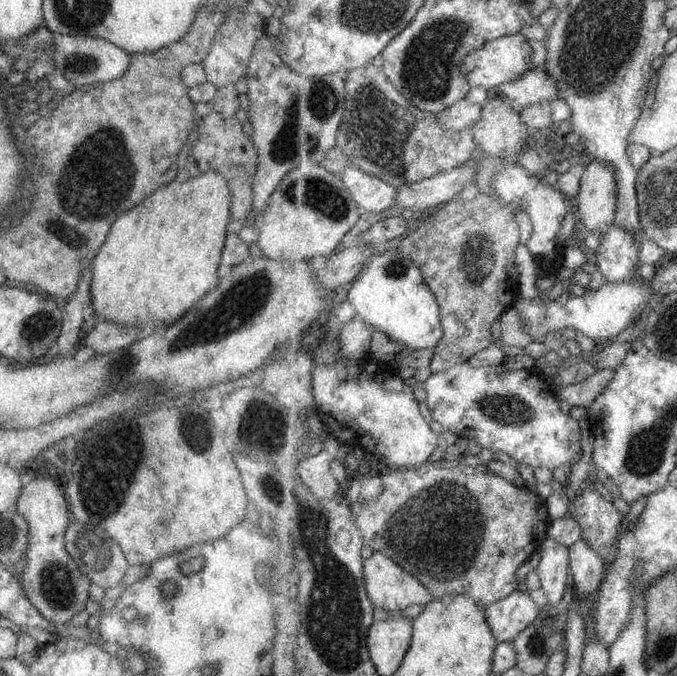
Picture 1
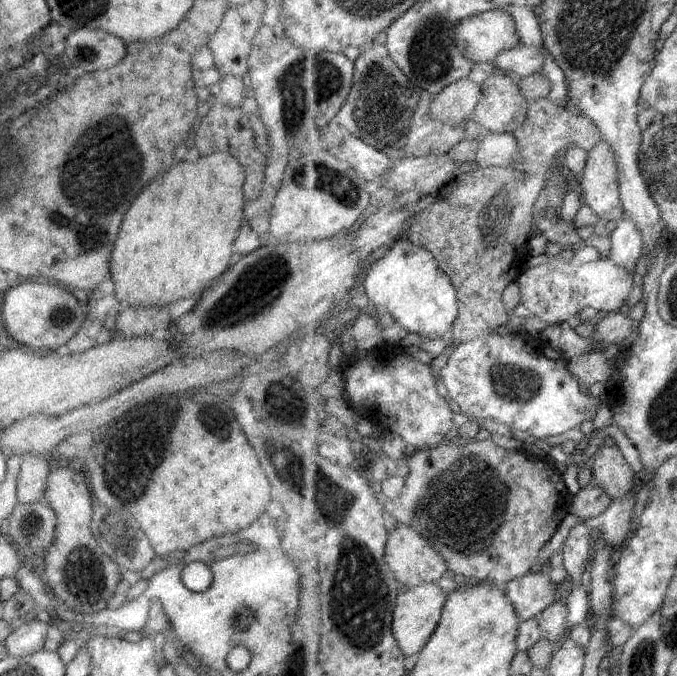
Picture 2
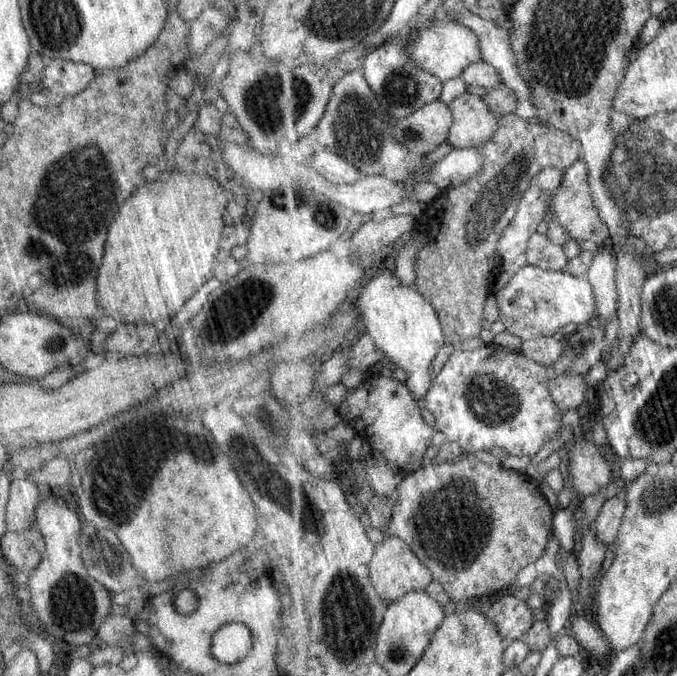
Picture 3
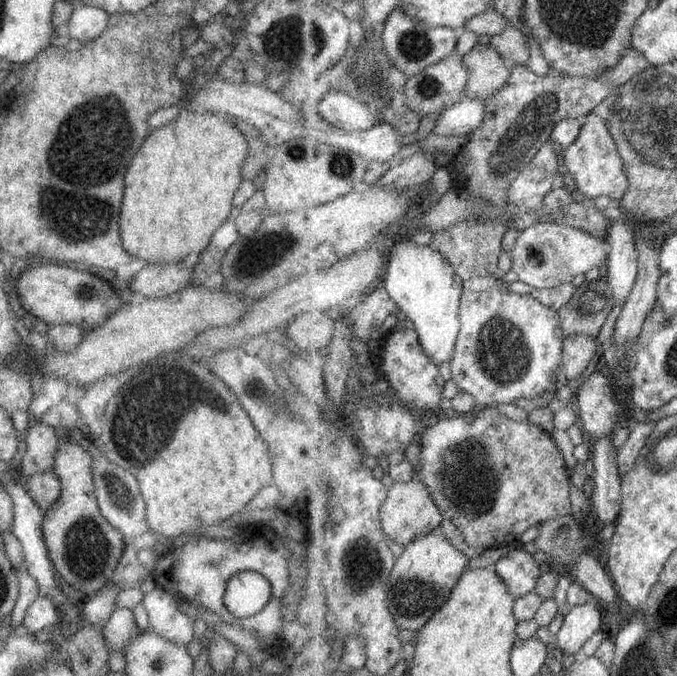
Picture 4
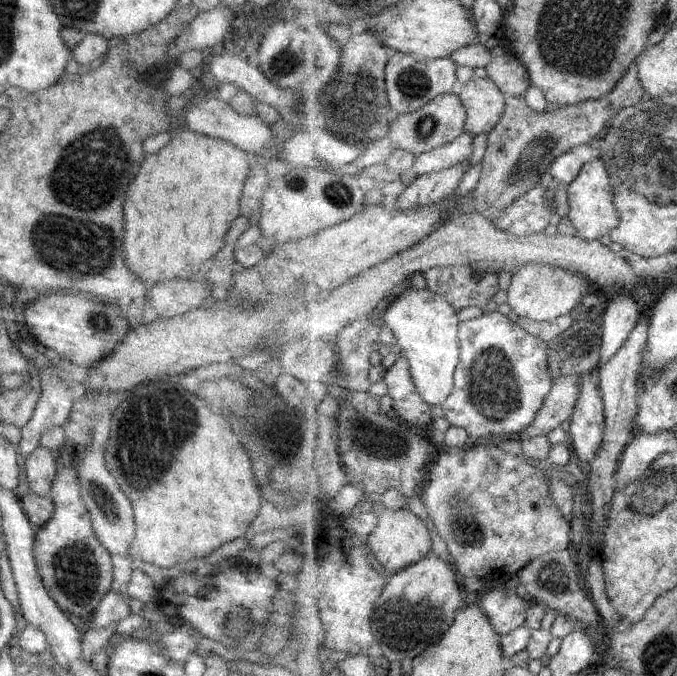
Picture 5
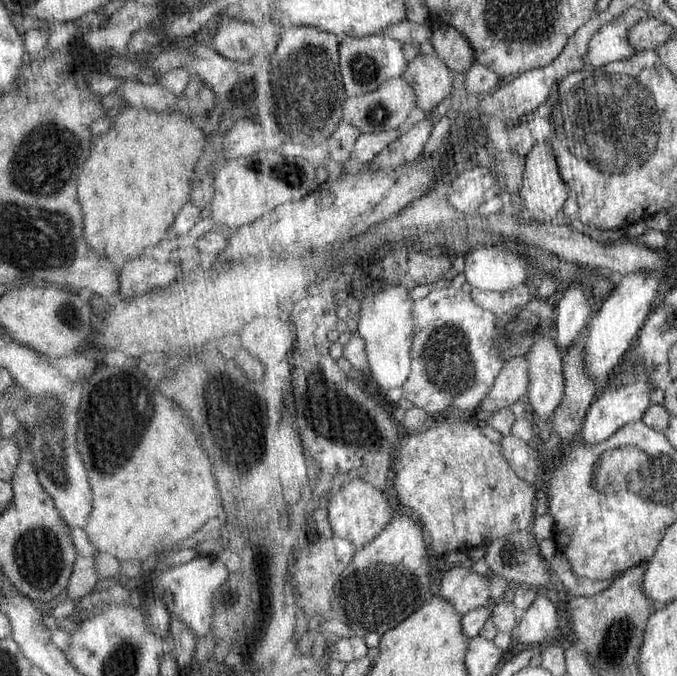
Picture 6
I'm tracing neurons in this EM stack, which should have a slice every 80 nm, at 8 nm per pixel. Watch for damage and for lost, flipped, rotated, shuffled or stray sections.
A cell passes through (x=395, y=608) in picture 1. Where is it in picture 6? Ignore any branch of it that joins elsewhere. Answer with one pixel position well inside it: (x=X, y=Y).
(x=360, y=512)

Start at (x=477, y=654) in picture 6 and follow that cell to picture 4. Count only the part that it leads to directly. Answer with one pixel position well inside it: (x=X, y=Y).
(x=530, y=657)

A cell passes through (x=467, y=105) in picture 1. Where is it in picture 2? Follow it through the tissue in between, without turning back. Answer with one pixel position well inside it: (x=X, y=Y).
(x=457, y=103)

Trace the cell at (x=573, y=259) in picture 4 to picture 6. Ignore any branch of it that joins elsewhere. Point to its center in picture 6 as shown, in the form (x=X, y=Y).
(x=490, y=269)

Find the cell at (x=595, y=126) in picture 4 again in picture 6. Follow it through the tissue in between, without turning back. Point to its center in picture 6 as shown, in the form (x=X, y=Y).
(x=545, y=193)

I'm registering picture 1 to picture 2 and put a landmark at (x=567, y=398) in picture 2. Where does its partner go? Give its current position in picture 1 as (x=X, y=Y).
(x=547, y=426)

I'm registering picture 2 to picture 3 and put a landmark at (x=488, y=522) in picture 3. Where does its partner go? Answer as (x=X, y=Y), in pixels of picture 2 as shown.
(x=500, y=505)

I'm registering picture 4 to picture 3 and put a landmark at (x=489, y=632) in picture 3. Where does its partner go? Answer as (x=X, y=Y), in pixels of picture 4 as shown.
(x=505, y=582)

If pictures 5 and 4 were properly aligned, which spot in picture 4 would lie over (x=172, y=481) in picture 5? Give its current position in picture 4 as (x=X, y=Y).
(x=176, y=454)

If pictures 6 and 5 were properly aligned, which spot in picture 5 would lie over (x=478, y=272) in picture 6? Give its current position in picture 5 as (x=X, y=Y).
(x=520, y=297)

